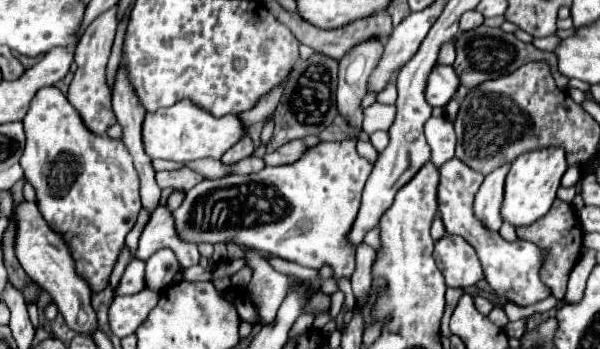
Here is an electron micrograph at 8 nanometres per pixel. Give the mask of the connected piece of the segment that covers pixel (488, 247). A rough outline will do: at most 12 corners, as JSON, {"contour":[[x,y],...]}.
{"contour":[[459,158],[439,168],[439,216],[475,248],[495,294],[519,306],[551,296],[547,254],[475,218],[483,176]]}

